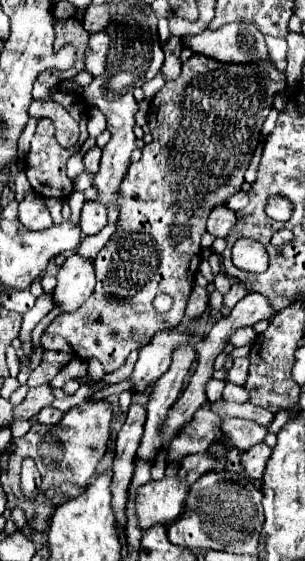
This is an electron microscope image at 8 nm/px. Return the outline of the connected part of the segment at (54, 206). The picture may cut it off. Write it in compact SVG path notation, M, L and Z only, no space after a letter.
M53 197L46 198L45 204L49 208L54 224L60 224L64 221L61 214L63 200Z

